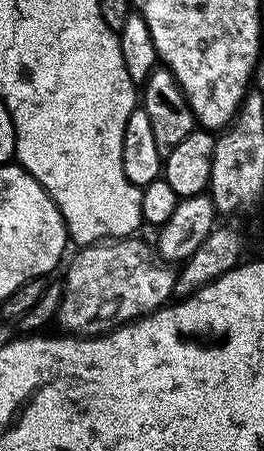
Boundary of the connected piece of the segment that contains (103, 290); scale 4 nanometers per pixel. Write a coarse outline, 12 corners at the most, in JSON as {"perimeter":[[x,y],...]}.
{"perimeter":[[149,242],[85,245],[56,321],[99,337],[173,300]]}

